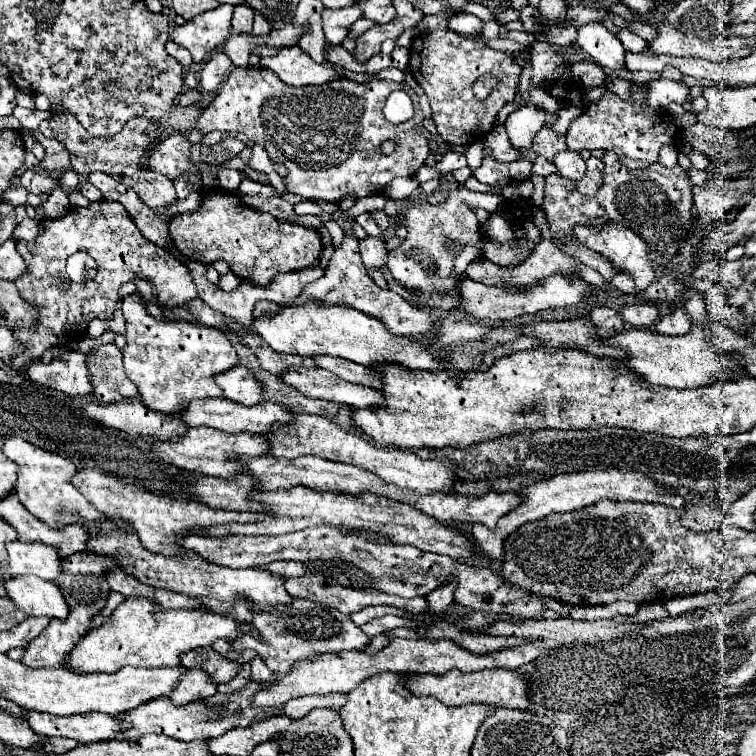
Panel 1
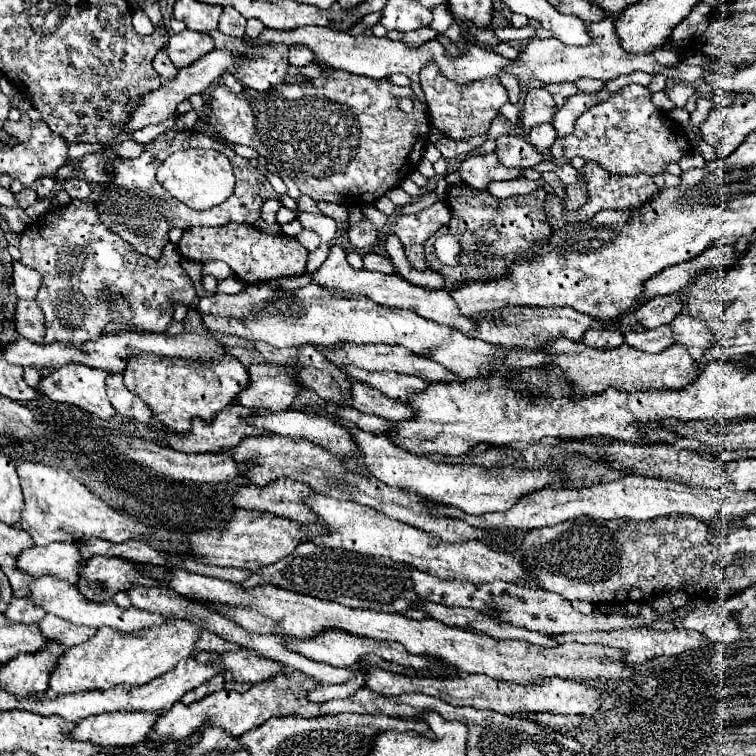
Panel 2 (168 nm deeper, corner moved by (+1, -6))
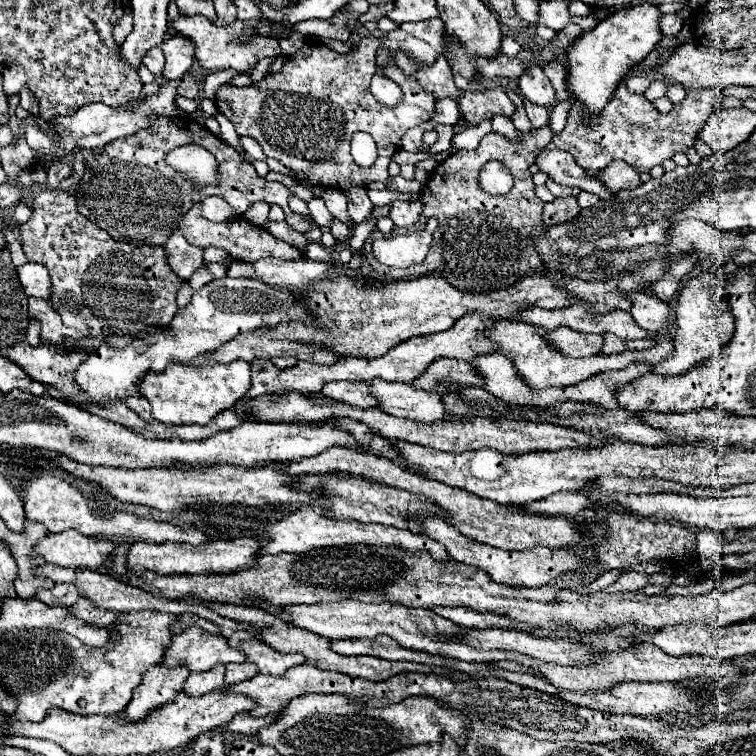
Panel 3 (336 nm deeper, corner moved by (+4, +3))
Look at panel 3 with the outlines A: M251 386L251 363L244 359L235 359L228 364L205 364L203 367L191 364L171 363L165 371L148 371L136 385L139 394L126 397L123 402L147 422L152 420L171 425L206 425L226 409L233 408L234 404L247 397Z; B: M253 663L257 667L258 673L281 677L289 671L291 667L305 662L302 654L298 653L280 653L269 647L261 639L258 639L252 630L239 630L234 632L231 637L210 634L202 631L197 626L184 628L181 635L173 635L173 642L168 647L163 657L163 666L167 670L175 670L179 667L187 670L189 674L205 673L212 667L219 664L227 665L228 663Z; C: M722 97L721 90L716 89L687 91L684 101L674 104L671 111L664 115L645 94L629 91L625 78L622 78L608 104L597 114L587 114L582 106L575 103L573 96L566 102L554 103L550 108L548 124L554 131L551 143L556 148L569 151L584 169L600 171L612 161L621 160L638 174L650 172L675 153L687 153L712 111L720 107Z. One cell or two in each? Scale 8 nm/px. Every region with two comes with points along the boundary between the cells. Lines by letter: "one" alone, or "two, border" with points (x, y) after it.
A: two, border (139, 394), (143, 394), (149, 400), (151, 417), (153, 419)
B: two, border (227, 638), (227, 643), (239, 650), (246, 660)
C: two, border (575, 103), (567, 113), (565, 125), (554, 134)

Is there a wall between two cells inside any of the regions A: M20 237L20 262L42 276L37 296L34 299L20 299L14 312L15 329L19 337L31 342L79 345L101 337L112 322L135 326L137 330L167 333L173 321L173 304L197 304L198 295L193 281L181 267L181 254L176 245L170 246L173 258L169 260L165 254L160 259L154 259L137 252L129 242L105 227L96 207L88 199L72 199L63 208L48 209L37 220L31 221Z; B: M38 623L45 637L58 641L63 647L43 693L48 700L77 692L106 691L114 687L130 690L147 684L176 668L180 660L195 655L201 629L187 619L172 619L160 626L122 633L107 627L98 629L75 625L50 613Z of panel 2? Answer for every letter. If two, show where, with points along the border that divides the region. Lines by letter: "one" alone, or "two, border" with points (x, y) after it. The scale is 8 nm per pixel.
A: two, border (34, 299), (45, 320), (43, 342)
B: two, border (98, 629), (88, 640), (63, 648)

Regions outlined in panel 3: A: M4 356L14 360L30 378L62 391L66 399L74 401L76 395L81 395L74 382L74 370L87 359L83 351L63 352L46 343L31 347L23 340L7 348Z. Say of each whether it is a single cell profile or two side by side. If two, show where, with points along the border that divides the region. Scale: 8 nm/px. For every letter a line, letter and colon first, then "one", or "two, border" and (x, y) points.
A: one

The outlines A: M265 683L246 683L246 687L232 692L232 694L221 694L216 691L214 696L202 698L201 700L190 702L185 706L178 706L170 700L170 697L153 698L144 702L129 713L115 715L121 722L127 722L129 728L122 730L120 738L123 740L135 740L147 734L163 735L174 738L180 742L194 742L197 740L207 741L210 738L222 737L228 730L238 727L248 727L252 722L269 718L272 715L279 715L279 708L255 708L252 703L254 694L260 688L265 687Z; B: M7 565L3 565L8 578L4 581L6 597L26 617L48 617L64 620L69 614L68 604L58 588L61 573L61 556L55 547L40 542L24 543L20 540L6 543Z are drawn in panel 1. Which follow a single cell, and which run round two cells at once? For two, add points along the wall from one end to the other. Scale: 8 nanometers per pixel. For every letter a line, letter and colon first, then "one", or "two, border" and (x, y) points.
A: one
B: two, border (8, 576), (32, 574), (57, 581)

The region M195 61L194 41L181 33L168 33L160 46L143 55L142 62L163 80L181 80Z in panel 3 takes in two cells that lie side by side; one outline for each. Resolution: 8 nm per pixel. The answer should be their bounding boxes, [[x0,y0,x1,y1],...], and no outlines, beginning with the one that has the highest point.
[[161,33,195,80],[142,46,165,78]]

